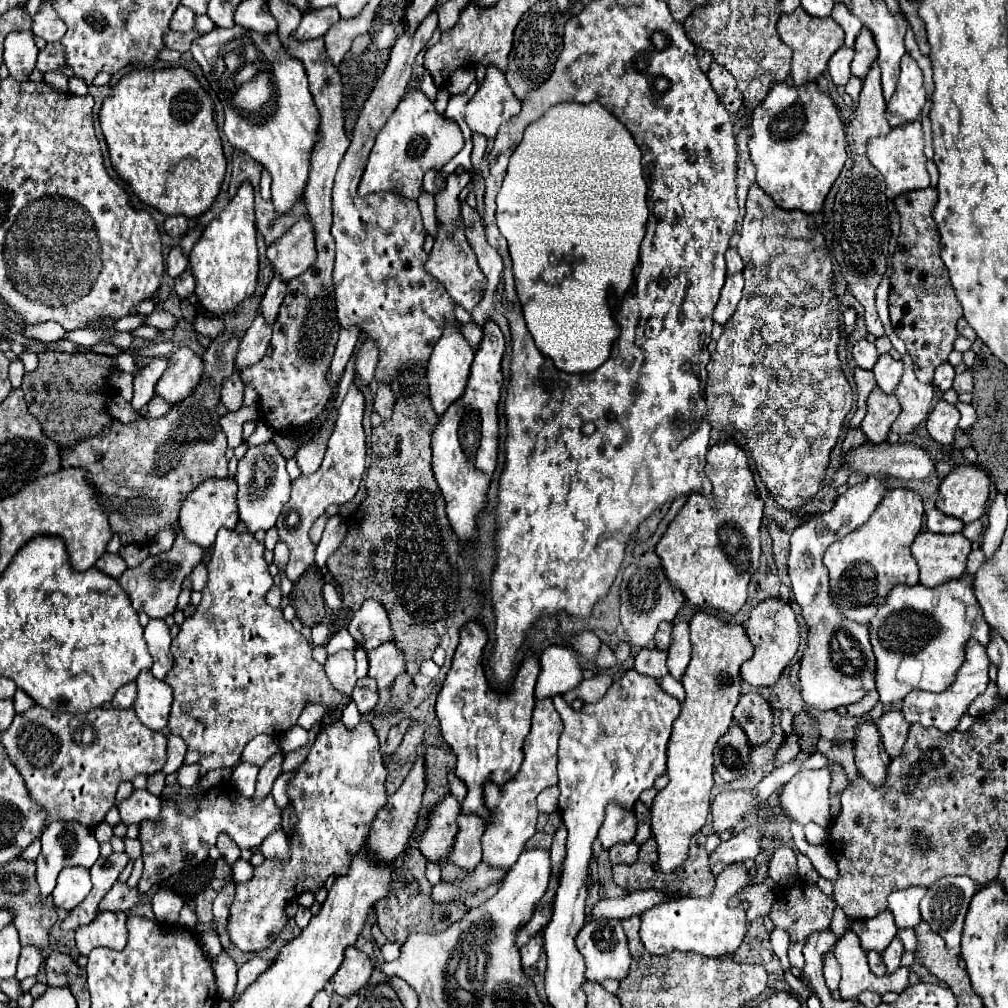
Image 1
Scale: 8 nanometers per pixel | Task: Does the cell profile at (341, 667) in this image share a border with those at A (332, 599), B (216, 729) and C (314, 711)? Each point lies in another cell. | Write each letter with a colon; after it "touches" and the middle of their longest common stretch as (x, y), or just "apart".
A: apart
B: touches (332, 684)
C: apart

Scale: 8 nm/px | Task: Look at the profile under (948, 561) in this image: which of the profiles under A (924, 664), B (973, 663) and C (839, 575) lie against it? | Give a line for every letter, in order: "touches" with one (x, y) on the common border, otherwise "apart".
A: touches (941, 583)
B: apart
C: touches (914, 556)

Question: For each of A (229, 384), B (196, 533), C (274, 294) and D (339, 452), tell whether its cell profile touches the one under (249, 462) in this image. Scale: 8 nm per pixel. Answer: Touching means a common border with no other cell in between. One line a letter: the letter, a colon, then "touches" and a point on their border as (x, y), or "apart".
A: apart
B: touches (236, 500)
C: apart
D: touches (284, 504)

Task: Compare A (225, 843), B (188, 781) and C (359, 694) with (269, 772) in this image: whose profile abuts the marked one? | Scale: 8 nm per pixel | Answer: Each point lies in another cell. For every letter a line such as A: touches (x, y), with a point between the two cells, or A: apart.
A: apart
B: apart
C: apart

